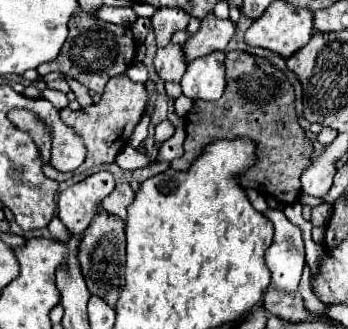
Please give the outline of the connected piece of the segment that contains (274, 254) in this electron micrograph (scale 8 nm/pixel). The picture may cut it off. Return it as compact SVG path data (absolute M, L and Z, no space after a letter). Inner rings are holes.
M268 209L264 211L264 217L274 225L274 241L266 251L266 265L272 271L272 285L284 291L298 291L298 281L304 267L302 233L280 209Z

